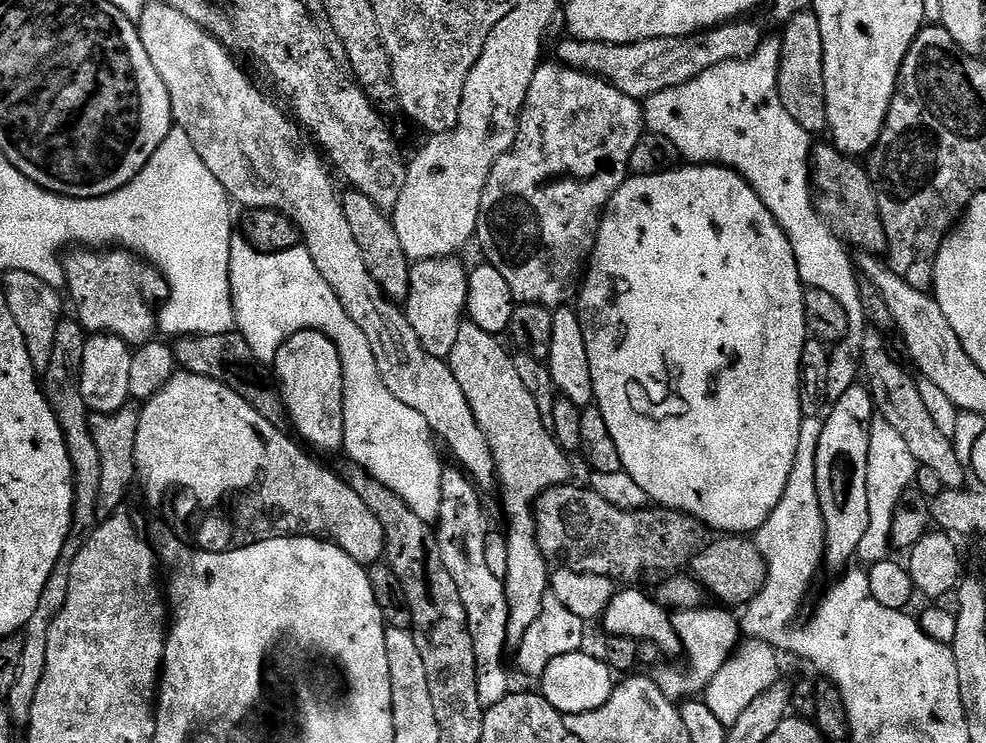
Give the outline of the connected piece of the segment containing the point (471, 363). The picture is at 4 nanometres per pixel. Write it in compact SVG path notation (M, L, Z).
M465 322L458 330L450 367L474 410L474 418L478 418L478 426L482 426L490 442L499 479L504 479L504 516L508 519L509 548L509 566L503 577L508 598L507 643L518 646L524 640L526 630L530 630L542 614L544 602L550 596L550 560L540 548L534 501L548 488L569 483L572 468L564 449L546 427L538 402L534 402L534 394L530 394L522 378L518 378L515 359L511 355L508 357L500 342L481 327Z

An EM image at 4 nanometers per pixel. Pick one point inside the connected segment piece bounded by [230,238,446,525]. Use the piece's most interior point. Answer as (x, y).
(275, 295)

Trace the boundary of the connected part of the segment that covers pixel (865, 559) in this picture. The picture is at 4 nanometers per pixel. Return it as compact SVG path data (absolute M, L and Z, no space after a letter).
M881 418L872 422L870 430L870 458L868 459L868 473L866 474L866 490L870 502L870 526L858 542L856 560L864 566L877 564L879 560L887 560L892 548L892 523L894 510L904 499L905 492L913 487L916 479L918 465L910 449L906 446L905 439L897 430Z

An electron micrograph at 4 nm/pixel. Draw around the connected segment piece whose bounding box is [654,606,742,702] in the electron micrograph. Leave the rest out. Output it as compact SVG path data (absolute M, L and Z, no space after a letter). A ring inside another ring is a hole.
M707 606L686 608L675 617L676 633L680 636L680 643L686 656L688 652L689 658L692 659L692 665L685 672L680 668L661 667L659 669L661 672L655 673L654 676L656 684L674 702L699 697L714 678L714 674L722 670L724 663L732 657L733 652L741 643L739 619L735 615L732 617L727 607L712 607L716 608L707 608Z

